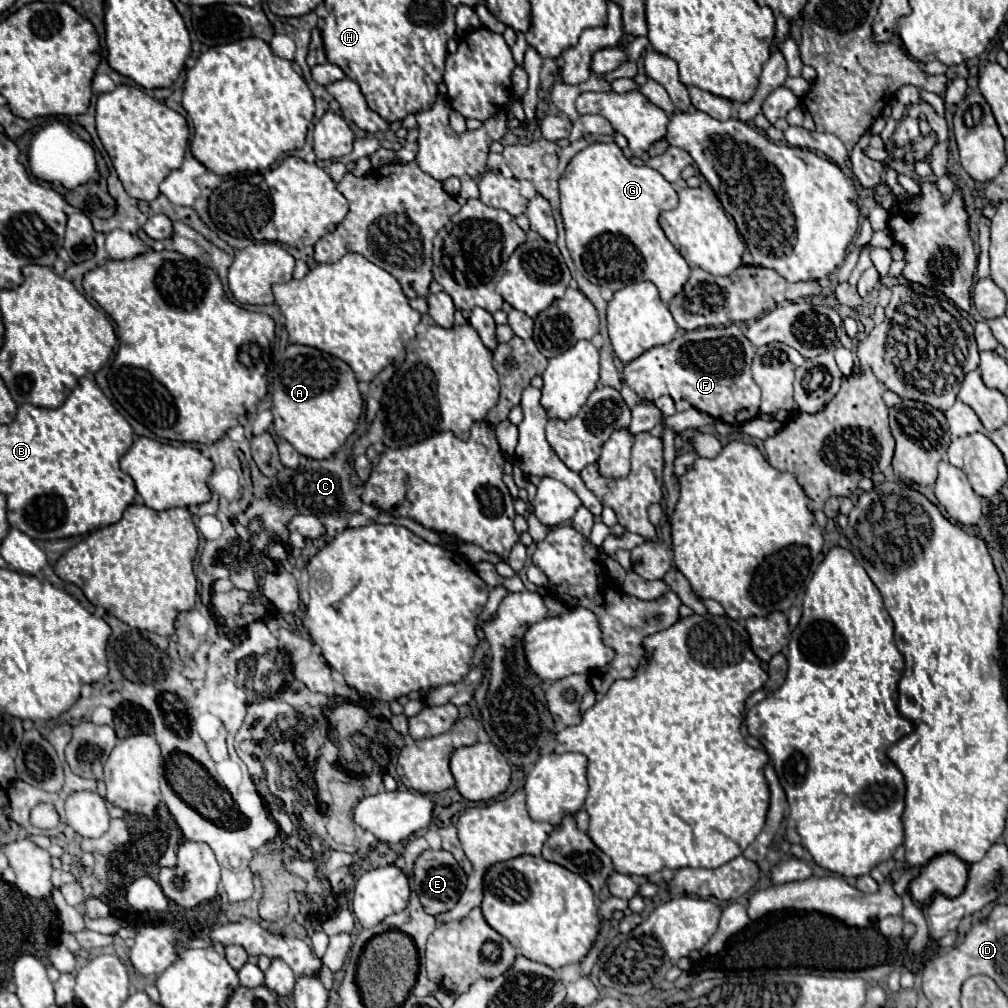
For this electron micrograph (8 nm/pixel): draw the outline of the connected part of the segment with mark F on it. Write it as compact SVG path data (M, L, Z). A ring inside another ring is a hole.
M736 325L704 327L682 333L674 341L652 347L634 361L624 365L622 381L632 387L642 401L656 401L662 395L686 399L698 411L724 421L728 425L742 425L760 415L760 387L752 381L750 363L756 347L744 337Z

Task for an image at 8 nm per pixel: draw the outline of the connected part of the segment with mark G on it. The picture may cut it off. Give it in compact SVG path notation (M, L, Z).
M590 143L586 149L576 153L560 179L560 211L566 229L566 245L574 259L576 269L594 285L618 291L630 283L652 281L662 301L668 305L684 287L690 275L690 267L684 257L664 235L658 215L678 205L678 193L674 187L650 167L634 167L616 143Z

